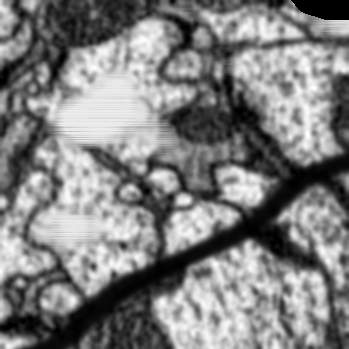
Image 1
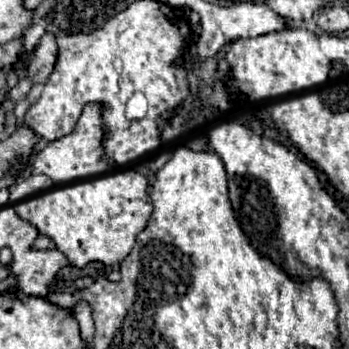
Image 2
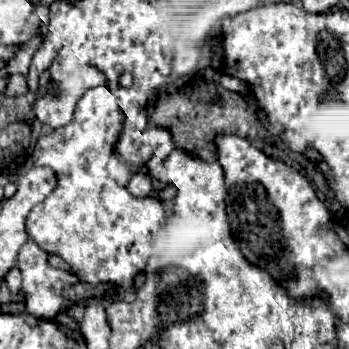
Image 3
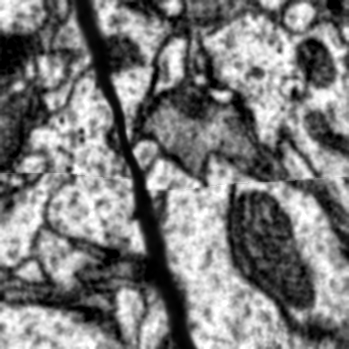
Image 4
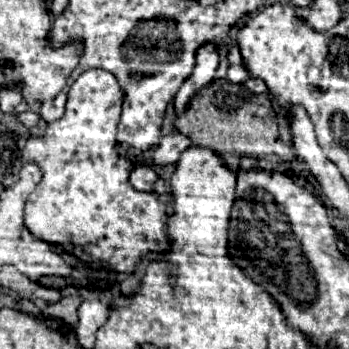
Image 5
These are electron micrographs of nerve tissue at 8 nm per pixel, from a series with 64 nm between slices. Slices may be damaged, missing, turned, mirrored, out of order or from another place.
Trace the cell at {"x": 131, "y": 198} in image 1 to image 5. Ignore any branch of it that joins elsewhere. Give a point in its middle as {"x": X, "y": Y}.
{"x": 142, "y": 178}

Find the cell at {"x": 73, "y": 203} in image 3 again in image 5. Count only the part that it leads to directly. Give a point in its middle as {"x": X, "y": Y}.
{"x": 85, "y": 204}

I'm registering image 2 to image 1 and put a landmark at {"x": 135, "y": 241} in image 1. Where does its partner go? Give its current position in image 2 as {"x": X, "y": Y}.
{"x": 123, "y": 211}

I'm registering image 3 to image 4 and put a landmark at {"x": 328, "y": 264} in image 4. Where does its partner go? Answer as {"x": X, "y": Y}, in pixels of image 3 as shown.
{"x": 320, "y": 250}

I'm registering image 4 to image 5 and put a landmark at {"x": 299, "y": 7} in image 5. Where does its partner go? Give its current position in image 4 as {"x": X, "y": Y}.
{"x": 272, "y": 12}

